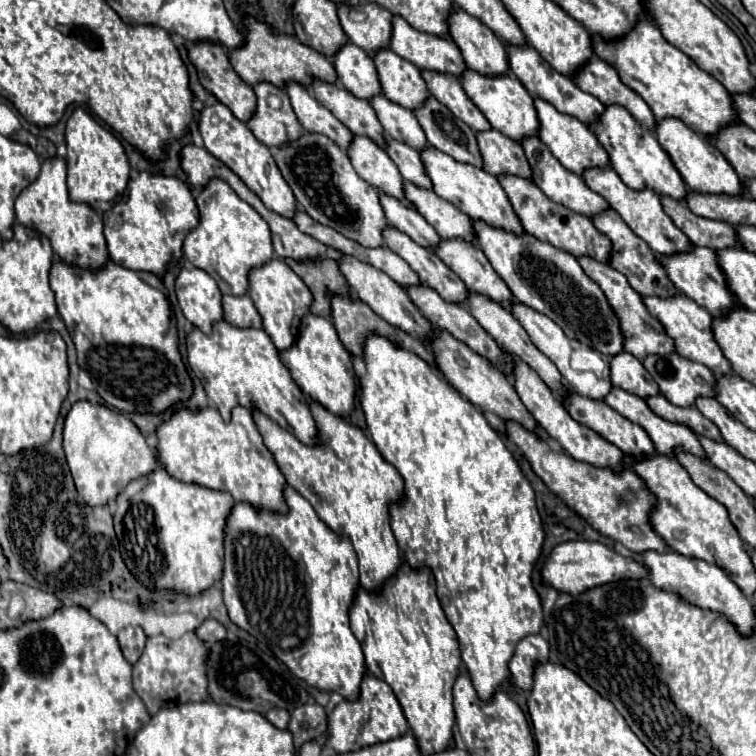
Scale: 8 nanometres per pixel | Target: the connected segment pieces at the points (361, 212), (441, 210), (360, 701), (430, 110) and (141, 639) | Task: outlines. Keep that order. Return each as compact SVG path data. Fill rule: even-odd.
M304 131L298 141L288 141L272 149L272 157L284 181L292 189L296 201L312 219L340 231L342 235L358 241L364 247L382 245L380 231L388 223L378 201L378 193L370 183L360 179L344 149L336 147L332 139L328 139L326 135Z
M404 181L404 195L420 211L420 215L436 227L440 237L462 237L466 241L474 241L470 217L446 199L440 199L432 189L420 189L414 183Z
M364 675L360 685L360 695L356 701L342 699L334 711L328 715L328 739L326 745L334 747L336 753L348 753L358 751L366 745L374 745L380 741L396 739L404 735L404 727L408 727L408 721L404 717L404 711L392 691L390 685L376 679L374 675Z
M430 95L422 107L414 109L414 115L432 147L452 155L456 161L482 167L474 131L464 121L456 119L436 97Z
M126 627L118 633L118 641L120 641L120 649L126 657L128 663L136 663L136 659L140 659L144 645L146 645L146 633L142 631L142 627Z

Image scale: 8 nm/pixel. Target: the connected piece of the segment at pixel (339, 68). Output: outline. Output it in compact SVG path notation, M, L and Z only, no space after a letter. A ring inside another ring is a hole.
M346 41L334 53L332 65L338 73L338 83L342 83L356 97L372 99L372 95L378 95L382 91L372 57L352 41Z

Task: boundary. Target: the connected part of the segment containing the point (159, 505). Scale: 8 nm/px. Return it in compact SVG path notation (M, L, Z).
M156 467L152 473L134 479L120 491L116 497L114 529L120 543L120 553L126 567L146 585L158 589L176 589L190 595L196 595L208 589L216 579L222 577L224 565L224 523L234 505L228 491L216 491L202 487L198 483L184 483L170 477L162 467Z

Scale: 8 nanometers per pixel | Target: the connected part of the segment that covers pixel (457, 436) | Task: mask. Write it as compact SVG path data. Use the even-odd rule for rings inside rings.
M368 333L364 339L364 355L362 355L364 363L366 363L366 375L360 377L360 405L366 417L366 425L370 431L370 437L374 441L374 445L378 447L378 451L384 455L384 459L388 463L392 463L398 473L404 479L404 501L400 503L392 503L390 505L390 525L394 531L394 537L398 541L398 547L404 553L404 559L410 567L420 567L420 565L428 565L434 573L436 579L436 595L438 601L450 621L450 625L454 627L456 635L458 635L458 643L460 643L460 651L462 651L462 661L472 677L472 683L478 691L478 695L488 701L494 691L498 689L508 689L508 661L514 653L516 643L528 635L528 633L538 633L540 627L544 625L544 617L542 617L542 605L538 599L538 593L532 587L532 569L534 563L540 555L542 549L542 541L544 541L544 529L540 523L540 515L536 509L536 497L534 497L534 489L528 483L528 479L524 477L524 473L520 471L518 463L514 461L512 453L508 451L504 439L488 425L482 409L478 409L474 403L470 403L468 399L464 399L448 381L444 381L444 377L424 359L420 359L416 353L398 347L396 343L392 343L390 339L376 335L376 333Z

